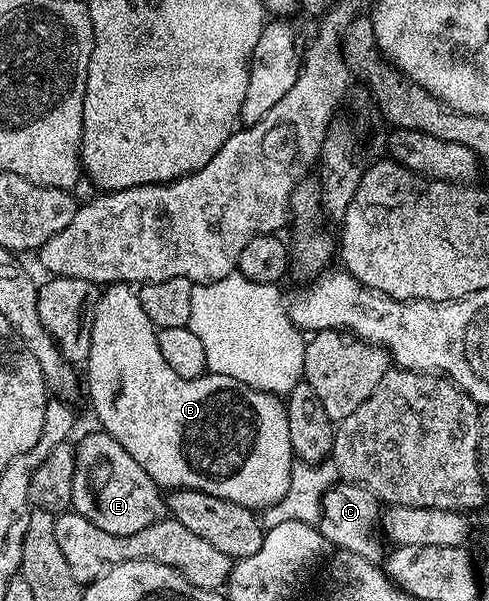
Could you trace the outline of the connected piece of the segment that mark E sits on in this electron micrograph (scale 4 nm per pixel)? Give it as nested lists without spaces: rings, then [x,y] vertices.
[[[106,432],[98,433],[85,435],[75,454],[75,470],[70,471],[70,509],[85,516],[89,524],[97,524],[101,532],[113,532],[113,536],[133,536],[133,532],[141,532],[141,528],[149,528],[149,524],[157,524],[165,516],[164,491],[149,476],[149,472],[145,472],[145,468],[141,468],[141,464],[137,464],[137,460],[133,460],[133,456],[129,456],[129,452],[113,440],[113,436]]]

